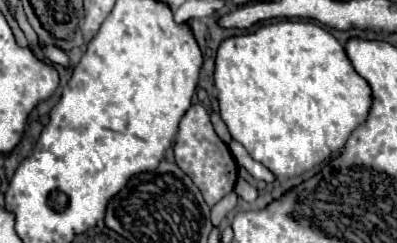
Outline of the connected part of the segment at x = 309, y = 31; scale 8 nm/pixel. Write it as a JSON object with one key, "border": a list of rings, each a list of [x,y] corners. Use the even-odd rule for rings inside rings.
{"border":[[[283,19],[261,25],[255,33],[227,37],[217,49],[213,77],[219,115],[231,137],[277,177],[301,175],[339,153],[349,133],[365,121],[371,107],[371,89],[353,69],[343,45],[329,31],[311,21]]]}

